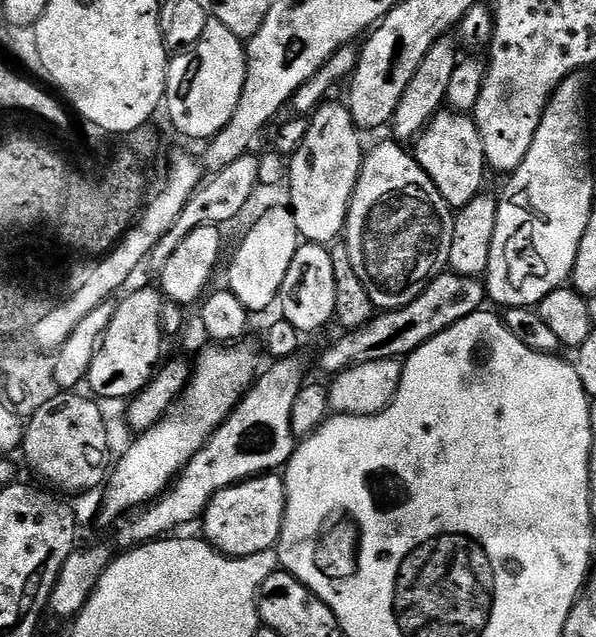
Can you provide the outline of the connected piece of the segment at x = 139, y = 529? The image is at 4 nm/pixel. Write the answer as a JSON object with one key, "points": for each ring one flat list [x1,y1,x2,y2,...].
{"points":[[297,356,277,358,274,366,263,377,261,374,246,390,245,397,230,412,224,424,210,436,206,446,182,468,174,478,174,484,161,497,117,522,114,541,119,545,119,550,129,551,177,530,174,529,177,525,197,522,215,493,227,489,229,485,281,470,285,466,296,448,292,431,292,403,296,403,296,395,307,380,298,360]]}

